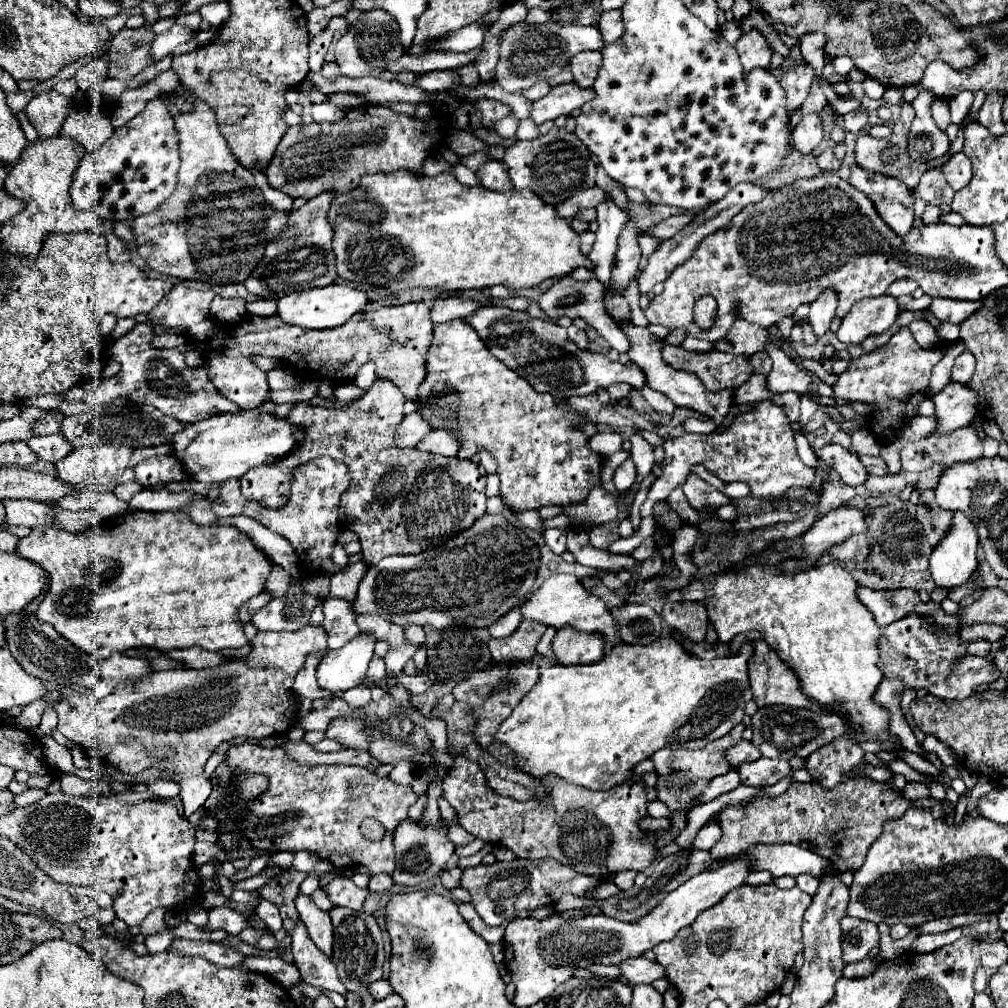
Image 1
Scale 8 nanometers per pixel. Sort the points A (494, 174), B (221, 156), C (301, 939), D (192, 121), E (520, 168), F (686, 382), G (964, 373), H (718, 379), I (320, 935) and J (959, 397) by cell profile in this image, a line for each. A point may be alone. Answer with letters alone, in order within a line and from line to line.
A
B D
C
E
F
G
H
I
J

